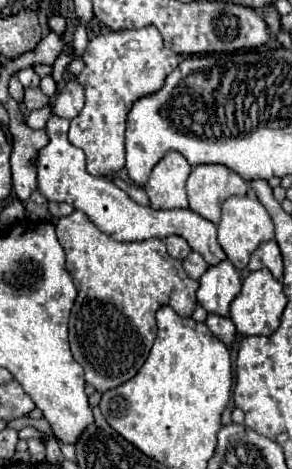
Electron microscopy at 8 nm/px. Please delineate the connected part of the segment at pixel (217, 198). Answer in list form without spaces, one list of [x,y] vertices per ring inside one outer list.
[[[198,165],[190,173],[186,189],[190,209],[218,223],[222,203],[232,195],[244,197],[248,193],[248,183],[226,165]]]

